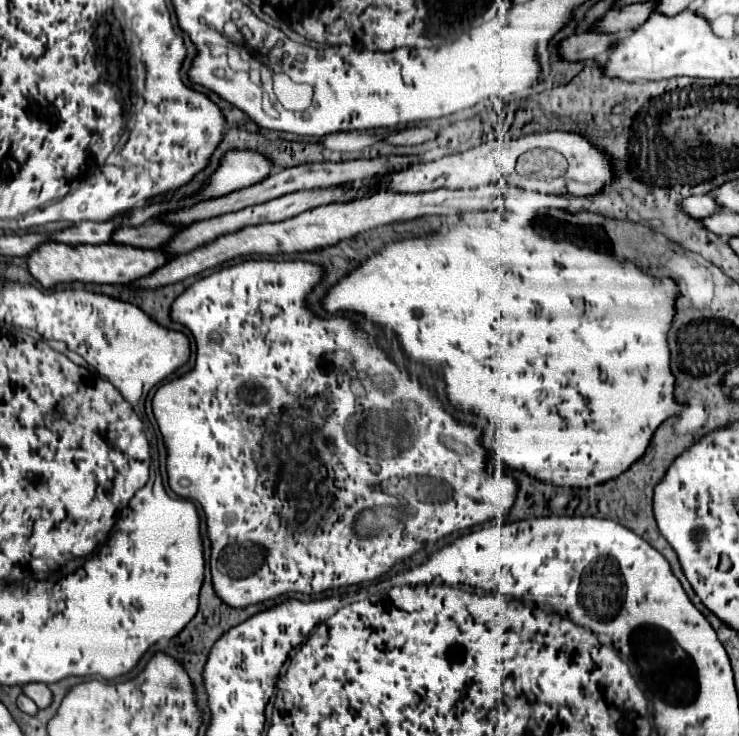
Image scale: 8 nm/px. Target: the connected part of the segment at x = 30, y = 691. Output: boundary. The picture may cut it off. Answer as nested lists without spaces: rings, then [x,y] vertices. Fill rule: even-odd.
[[[28,685],[28,687],[22,687],[24,693],[40,707],[40,709],[48,709],[50,703],[52,703],[52,693],[46,685]]]

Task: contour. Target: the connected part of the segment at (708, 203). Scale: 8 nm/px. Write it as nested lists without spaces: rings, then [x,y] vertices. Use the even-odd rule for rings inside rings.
[[[692,195],[692,197],[684,199],[684,209],[688,211],[688,215],[692,215],[696,219],[706,219],[706,217],[714,215],[716,211],[720,211],[720,205],[710,195]]]

